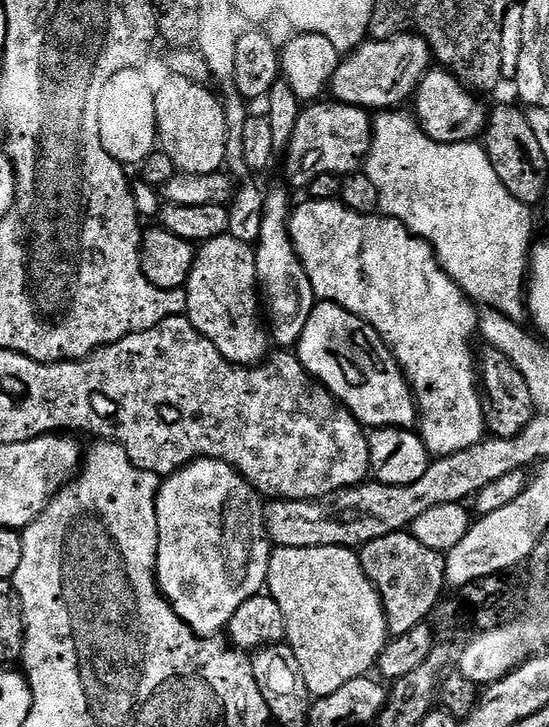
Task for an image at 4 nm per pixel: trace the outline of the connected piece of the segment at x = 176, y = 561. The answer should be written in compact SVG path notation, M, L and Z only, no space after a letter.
M196 460L180 468L161 483L156 495L158 554L156 584L182 623L201 638L223 633L234 610L250 598L261 595L268 582L268 563L273 545L264 528L264 504L252 483L221 460Z

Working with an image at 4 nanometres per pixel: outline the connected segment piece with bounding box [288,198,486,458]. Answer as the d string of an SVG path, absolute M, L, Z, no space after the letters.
M305 199L305 204L297 203L293 207L291 216L288 217L288 233L292 235L292 244L296 248L298 258L310 278L310 286L314 290L317 301L337 304L350 314L362 318L372 329L380 335L384 345L392 352L392 357L398 362L398 366L404 371L404 379L408 381L409 388L412 389L412 397L416 399L416 410L418 413L418 435L424 441L429 453L433 457L450 456L455 452L466 450L474 446L478 441L486 436L486 401L482 395L480 387L480 377L478 375L478 356L472 352L472 339L478 336L478 308L473 301L465 296L464 291L444 273L439 262L436 261L436 252L432 247L409 232L406 225L398 222L392 216L383 214L358 214L350 210L347 206L335 200L313 200Z

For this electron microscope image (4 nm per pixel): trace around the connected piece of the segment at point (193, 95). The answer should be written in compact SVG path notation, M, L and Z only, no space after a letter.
M169 75L167 79L161 88L159 86L155 89L157 133L162 150L175 162L181 173L189 172L201 176L221 171L226 164L226 139L208 139L211 138L216 124L218 129L226 129L223 107L217 106L217 97L215 100L208 88L173 75Z

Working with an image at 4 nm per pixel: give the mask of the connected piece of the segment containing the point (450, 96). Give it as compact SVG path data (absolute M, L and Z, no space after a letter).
M436 66L424 75L414 93L414 119L422 131L434 142L439 144L470 144L479 141L484 135L484 127L488 124L489 105L484 105L479 95L472 89L464 87L458 77Z

